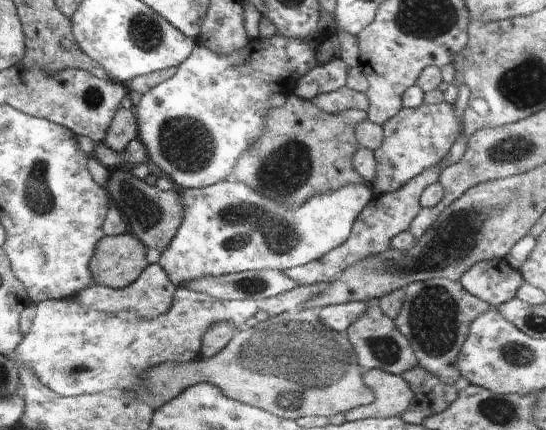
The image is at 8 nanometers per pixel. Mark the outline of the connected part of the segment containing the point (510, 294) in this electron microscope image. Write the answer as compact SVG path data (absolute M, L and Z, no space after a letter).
M505 259L479 261L458 281L471 295L493 308L515 298L518 287L525 282L520 269L511 267Z

